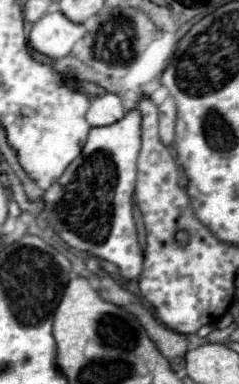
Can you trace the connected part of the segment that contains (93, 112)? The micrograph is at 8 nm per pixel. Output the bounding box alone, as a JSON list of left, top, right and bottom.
[87,93,125,127]

